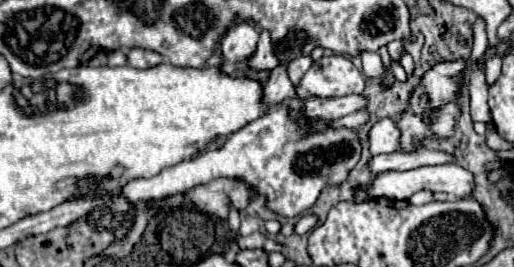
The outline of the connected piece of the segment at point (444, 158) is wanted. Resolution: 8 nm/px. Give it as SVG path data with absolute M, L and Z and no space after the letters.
M421 147L419 151L395 151L387 155L375 155L371 161L373 173L385 173L385 171L409 171L423 165L445 165L453 163L455 157L445 151L433 151Z

